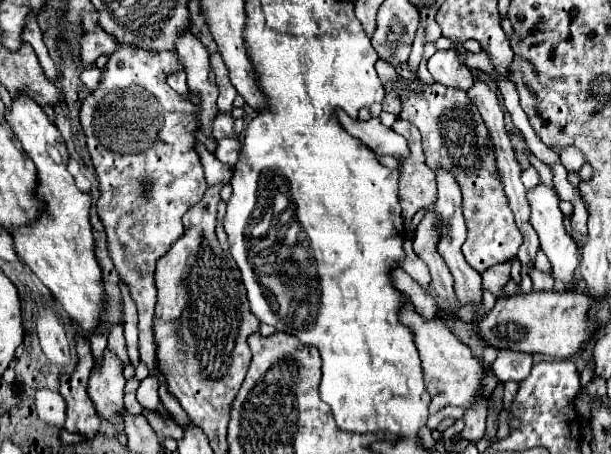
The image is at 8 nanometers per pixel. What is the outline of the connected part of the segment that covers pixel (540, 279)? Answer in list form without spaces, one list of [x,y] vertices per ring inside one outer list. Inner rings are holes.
[[[533,269],[531,273],[531,279],[533,279],[533,289],[535,291],[549,291],[549,289],[553,289],[553,277],[551,275],[547,275],[547,273],[541,273],[541,271],[537,271],[537,269]]]

